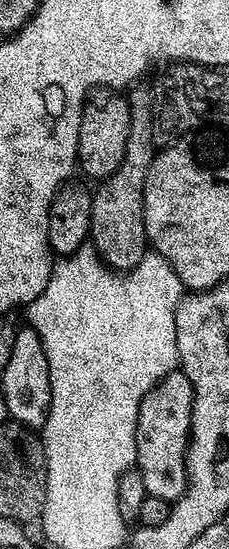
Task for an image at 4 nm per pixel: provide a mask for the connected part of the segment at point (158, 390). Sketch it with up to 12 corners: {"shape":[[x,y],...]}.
{"shape":[[163,375],[137,416],[135,468],[150,497],[185,490],[193,388]]}

